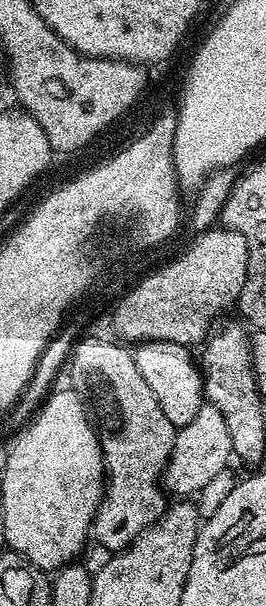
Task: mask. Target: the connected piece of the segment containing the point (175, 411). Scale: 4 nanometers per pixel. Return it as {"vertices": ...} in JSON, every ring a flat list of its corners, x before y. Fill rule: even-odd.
{"vertices":[[148,340,139,343,133,349,136,370,140,370,144,382,148,382,152,394,156,394,156,402,160,402,160,410,164,410,168,422,172,422,175,429,188,426,192,418,196,418,196,410,204,402,204,373,196,363,189,347,176,342,160,342]]}

